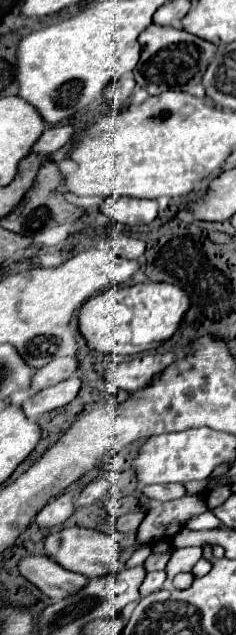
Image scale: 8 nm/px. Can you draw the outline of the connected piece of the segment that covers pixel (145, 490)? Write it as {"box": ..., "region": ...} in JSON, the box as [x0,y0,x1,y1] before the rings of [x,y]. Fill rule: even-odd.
{"box":[140,483,184,501],"region":[[[166,483],[166,485],[142,485],[140,491],[142,491],[144,497],[156,499],[156,501],[172,501],[172,499],[184,497],[184,487],[182,487],[182,485],[176,485],[176,483]]]}

